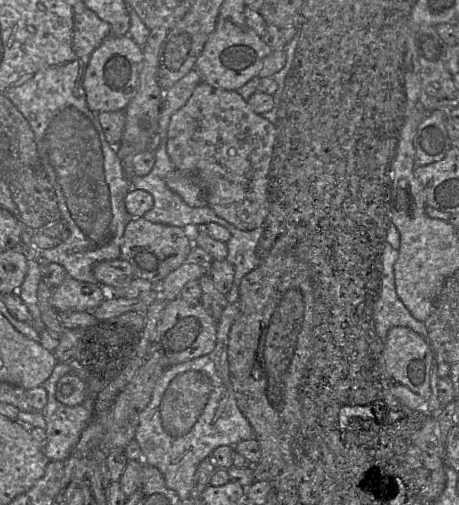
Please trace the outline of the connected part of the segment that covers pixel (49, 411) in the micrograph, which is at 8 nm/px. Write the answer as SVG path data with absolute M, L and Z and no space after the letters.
M57 363L50 377L42 384L42 387L47 391L48 395L47 404L41 411L46 422L46 443L43 446L43 452L49 461L65 462L77 445L81 433L93 417L94 396L91 395L89 391L85 400L77 406L66 406L57 400L57 383L63 375L70 372L71 368L66 363Z

